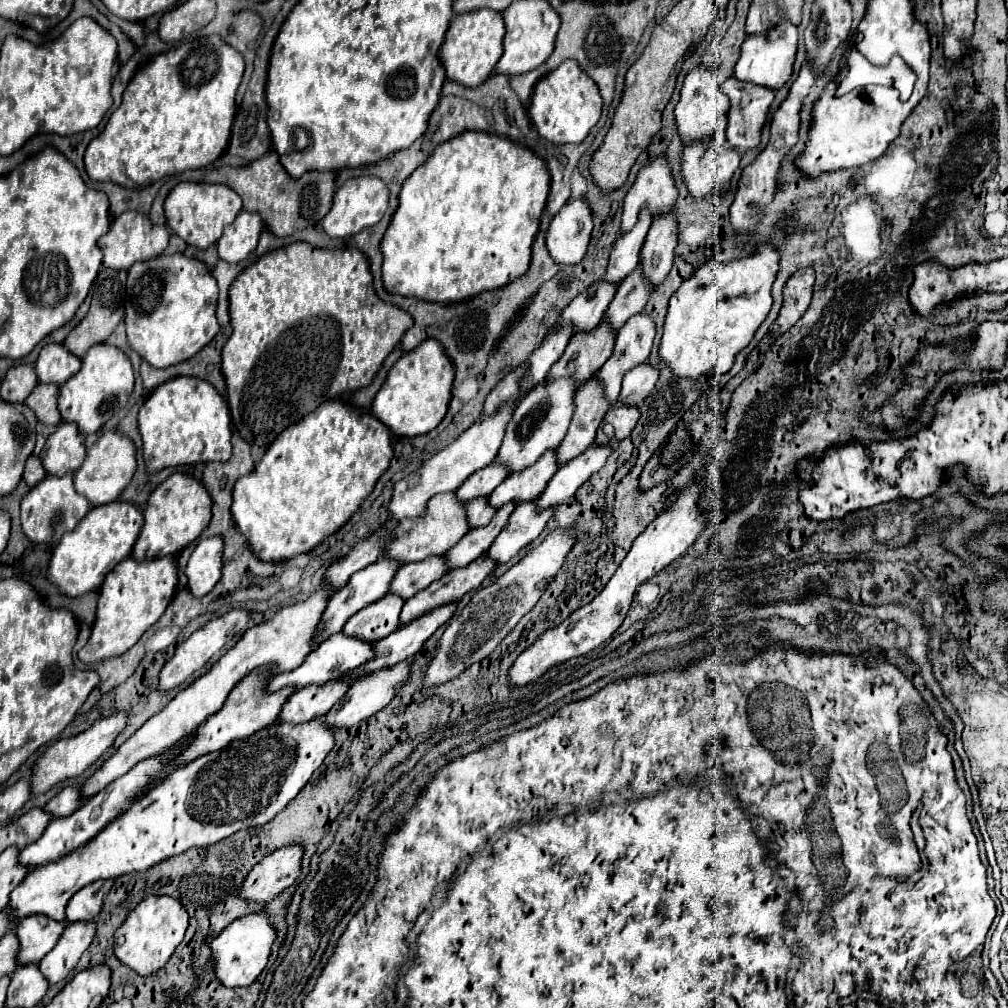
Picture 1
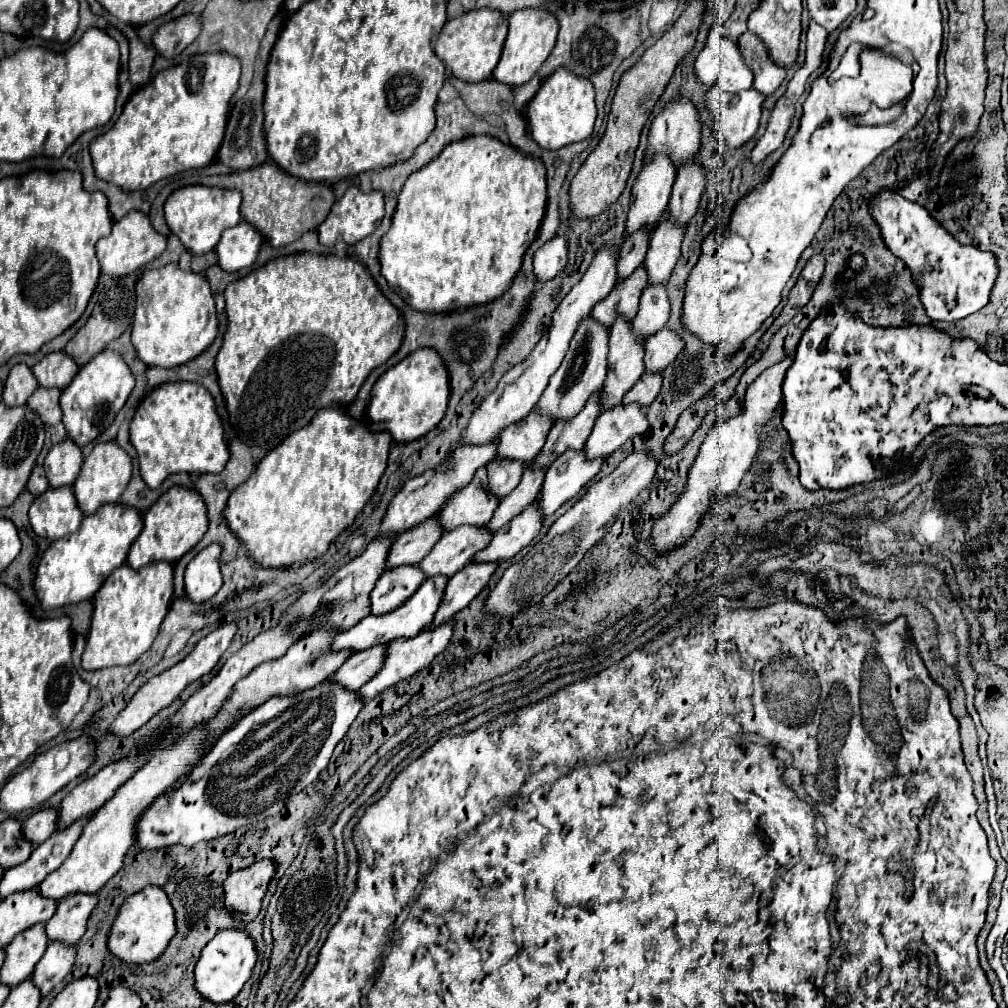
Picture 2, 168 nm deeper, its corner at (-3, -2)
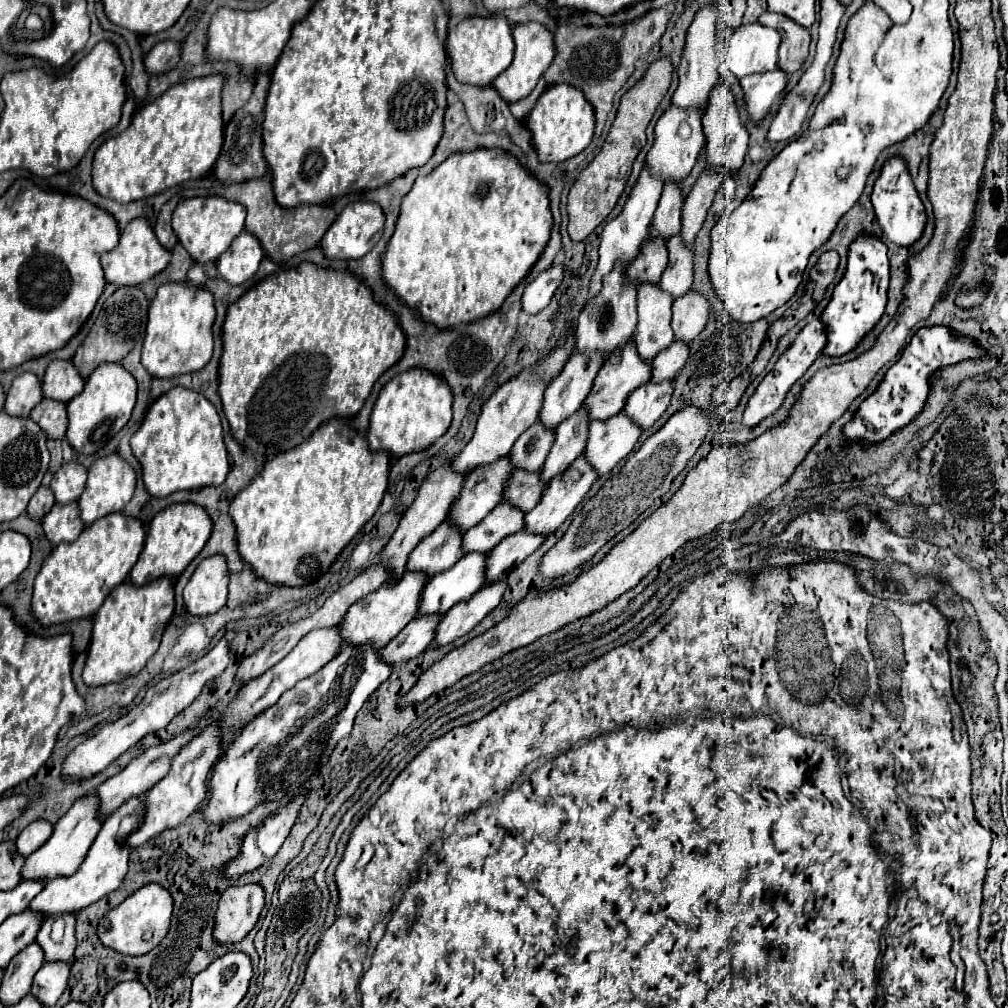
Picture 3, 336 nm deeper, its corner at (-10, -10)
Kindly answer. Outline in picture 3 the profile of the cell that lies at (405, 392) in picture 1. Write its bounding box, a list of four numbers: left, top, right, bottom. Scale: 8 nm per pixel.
[367,369,453,457]

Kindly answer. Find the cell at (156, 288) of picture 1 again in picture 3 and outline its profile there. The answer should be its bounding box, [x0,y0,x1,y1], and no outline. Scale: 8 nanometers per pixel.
[141,281,215,379]

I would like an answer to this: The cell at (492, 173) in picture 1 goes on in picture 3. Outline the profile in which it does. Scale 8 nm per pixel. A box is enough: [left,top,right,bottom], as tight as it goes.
[381,149,553,329]

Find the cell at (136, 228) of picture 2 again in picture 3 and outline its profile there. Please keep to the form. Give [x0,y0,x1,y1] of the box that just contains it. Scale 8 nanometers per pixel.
[101,219,171,285]

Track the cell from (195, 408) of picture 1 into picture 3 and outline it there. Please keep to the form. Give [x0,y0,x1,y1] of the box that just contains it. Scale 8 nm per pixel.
[131,387,229,497]

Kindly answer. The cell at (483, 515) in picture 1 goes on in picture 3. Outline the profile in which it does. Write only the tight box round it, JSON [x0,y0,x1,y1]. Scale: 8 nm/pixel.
[509,423,555,473]

